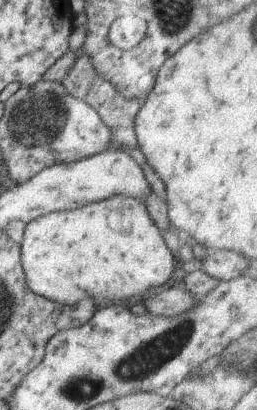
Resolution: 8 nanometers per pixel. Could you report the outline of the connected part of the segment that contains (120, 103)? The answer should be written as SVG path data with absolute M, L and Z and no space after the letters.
M78 55L73 67L64 75L64 78L59 82L63 84L66 92L88 103L95 108L97 114L103 120L103 123L109 128L111 135L109 148L111 150L122 150L129 152L138 147L137 136L135 131L135 118L140 110L141 103L137 99L125 99L107 80L96 73L91 65L91 60L85 55Z

